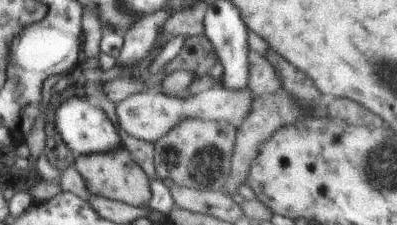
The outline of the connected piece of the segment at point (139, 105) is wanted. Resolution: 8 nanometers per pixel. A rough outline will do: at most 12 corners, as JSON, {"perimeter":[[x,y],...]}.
{"perimeter":[[145,90],[117,104],[119,128],[154,143],[187,119],[239,128],[253,95]]}

